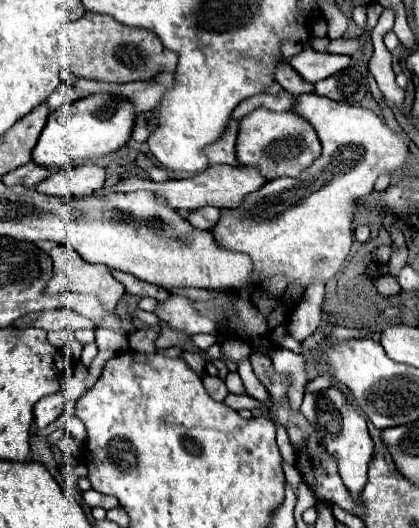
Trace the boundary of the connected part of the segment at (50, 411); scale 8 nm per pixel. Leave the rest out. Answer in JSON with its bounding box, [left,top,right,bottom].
[35,391,65,429]

